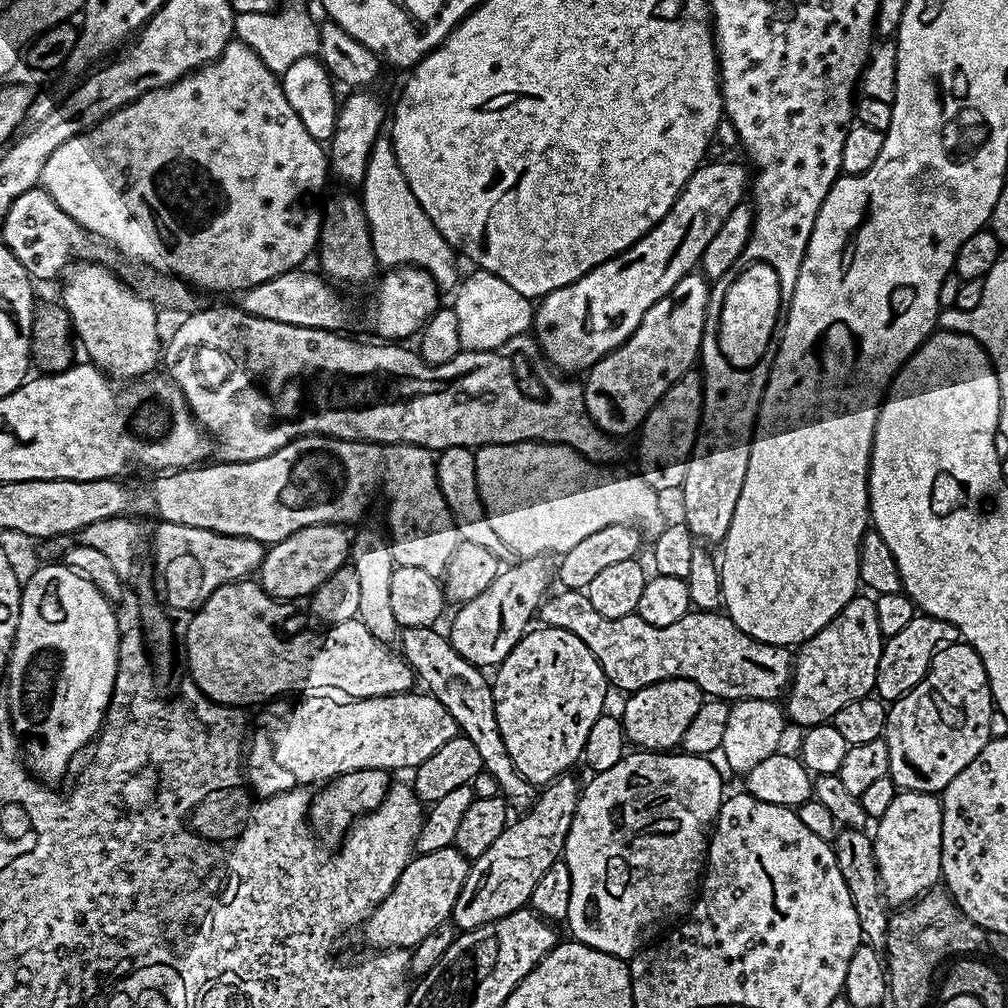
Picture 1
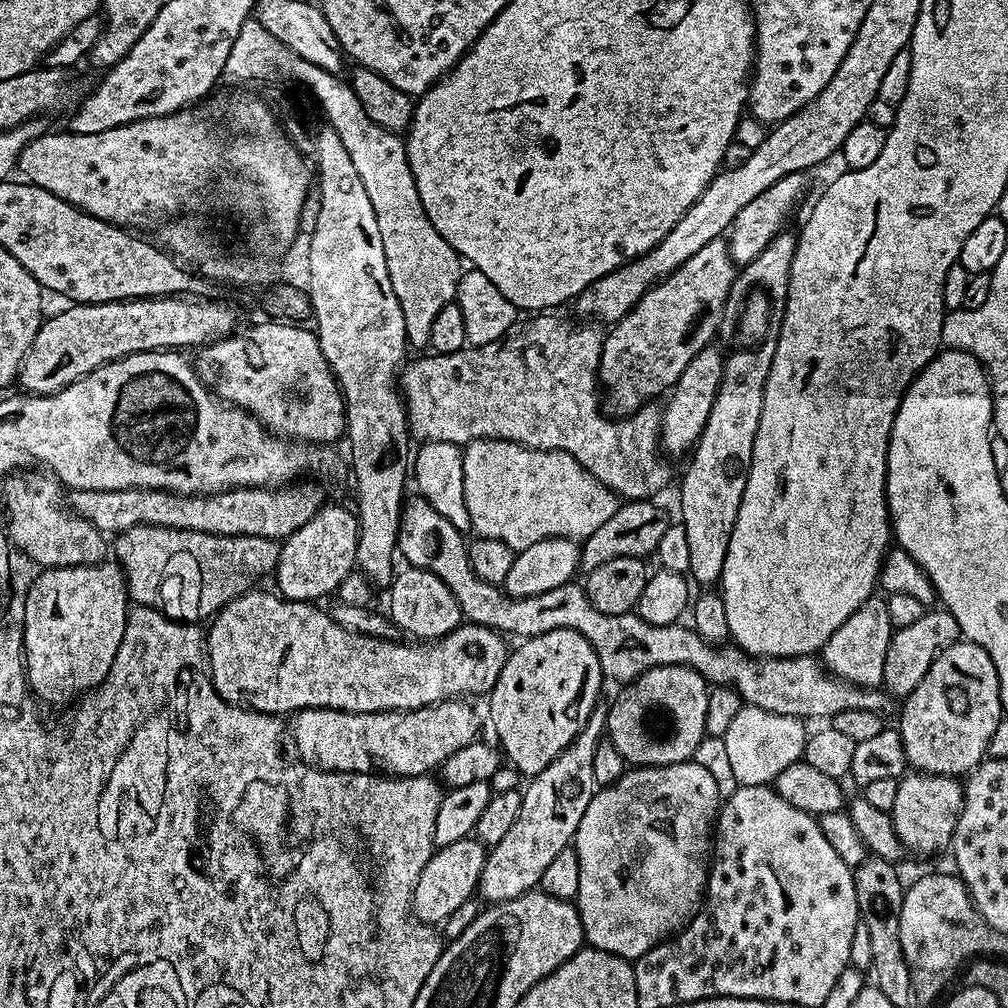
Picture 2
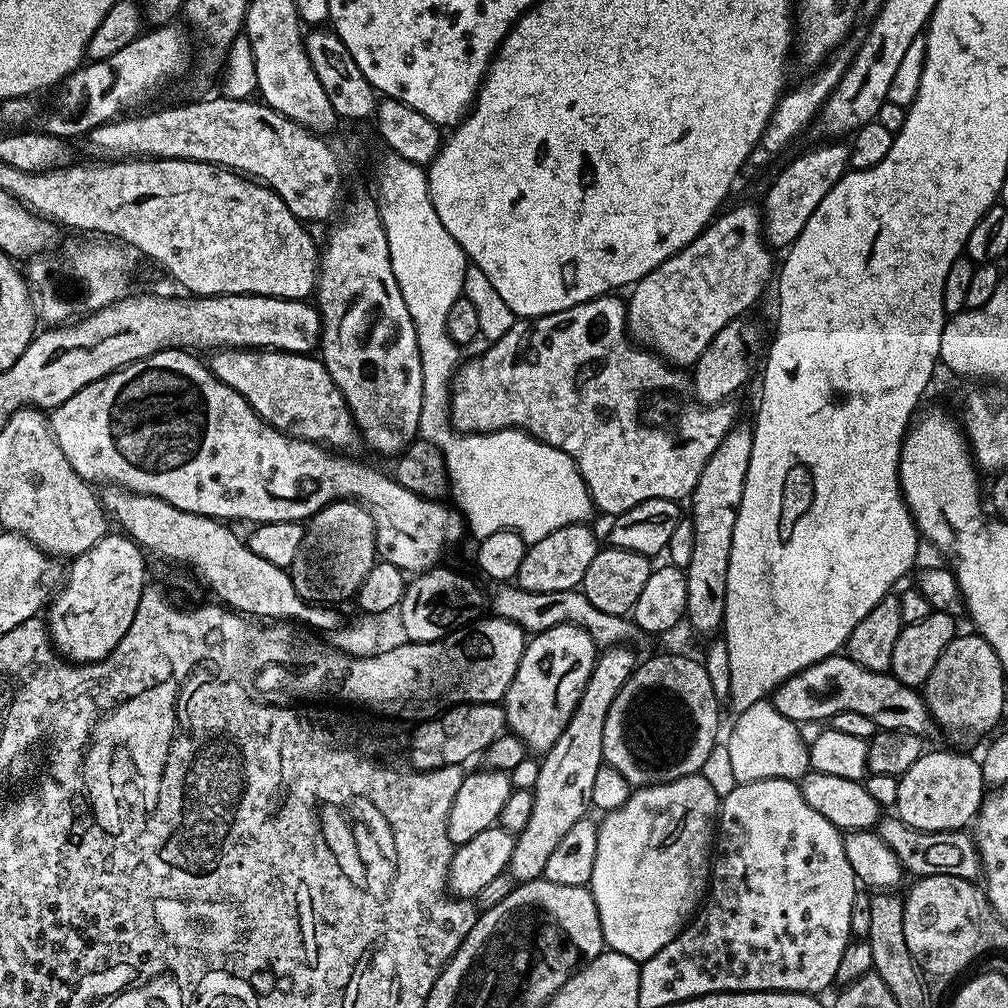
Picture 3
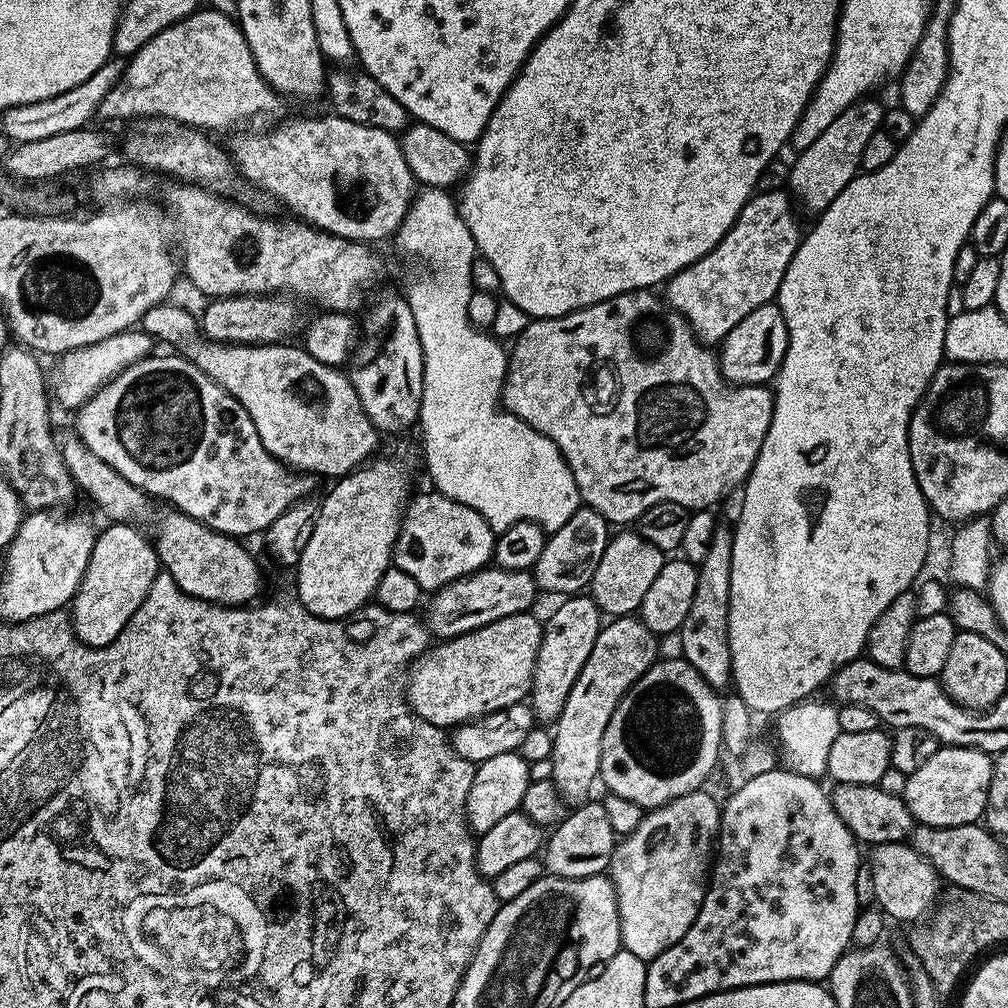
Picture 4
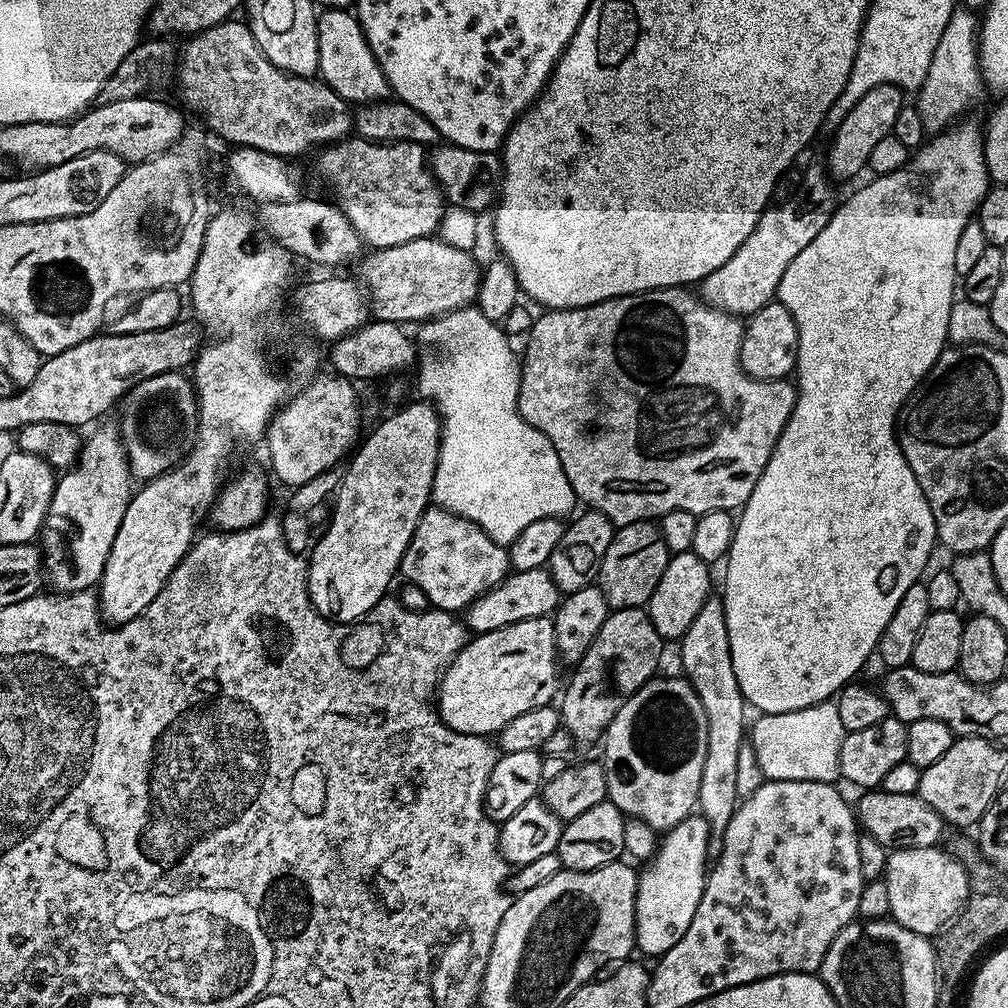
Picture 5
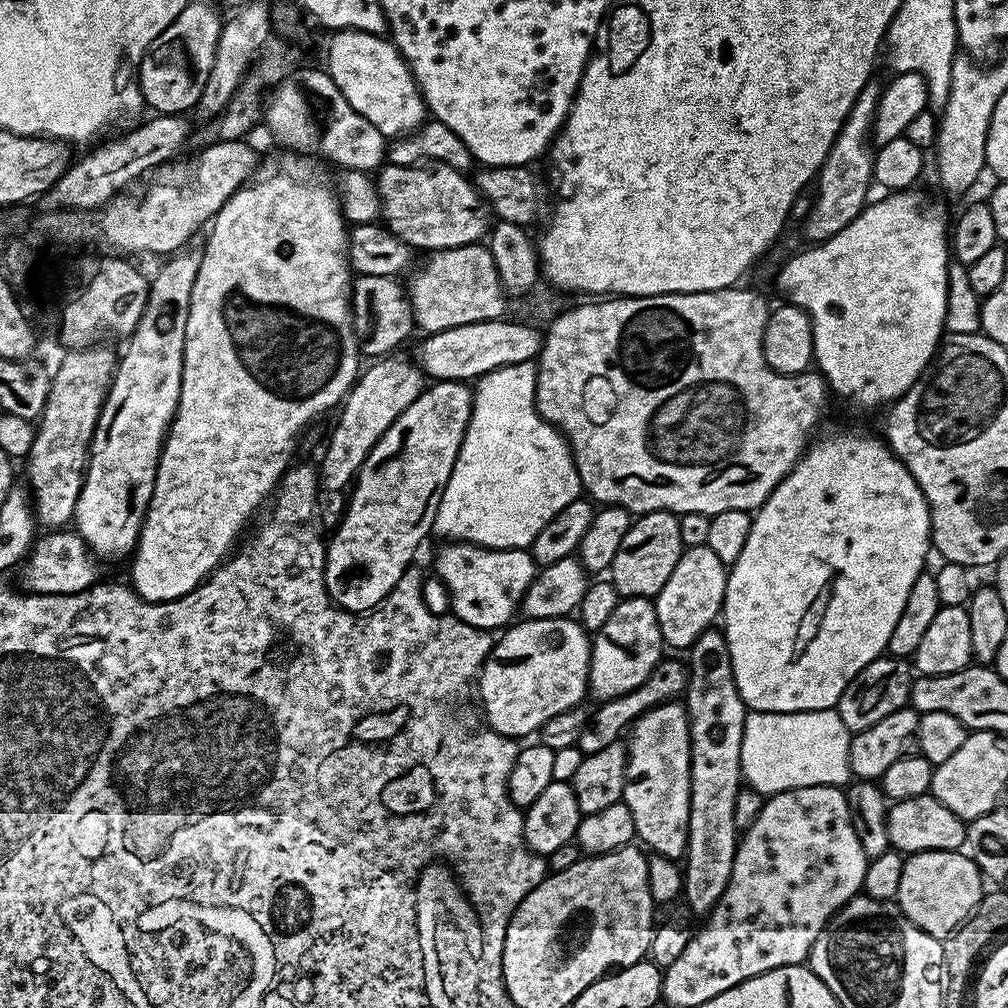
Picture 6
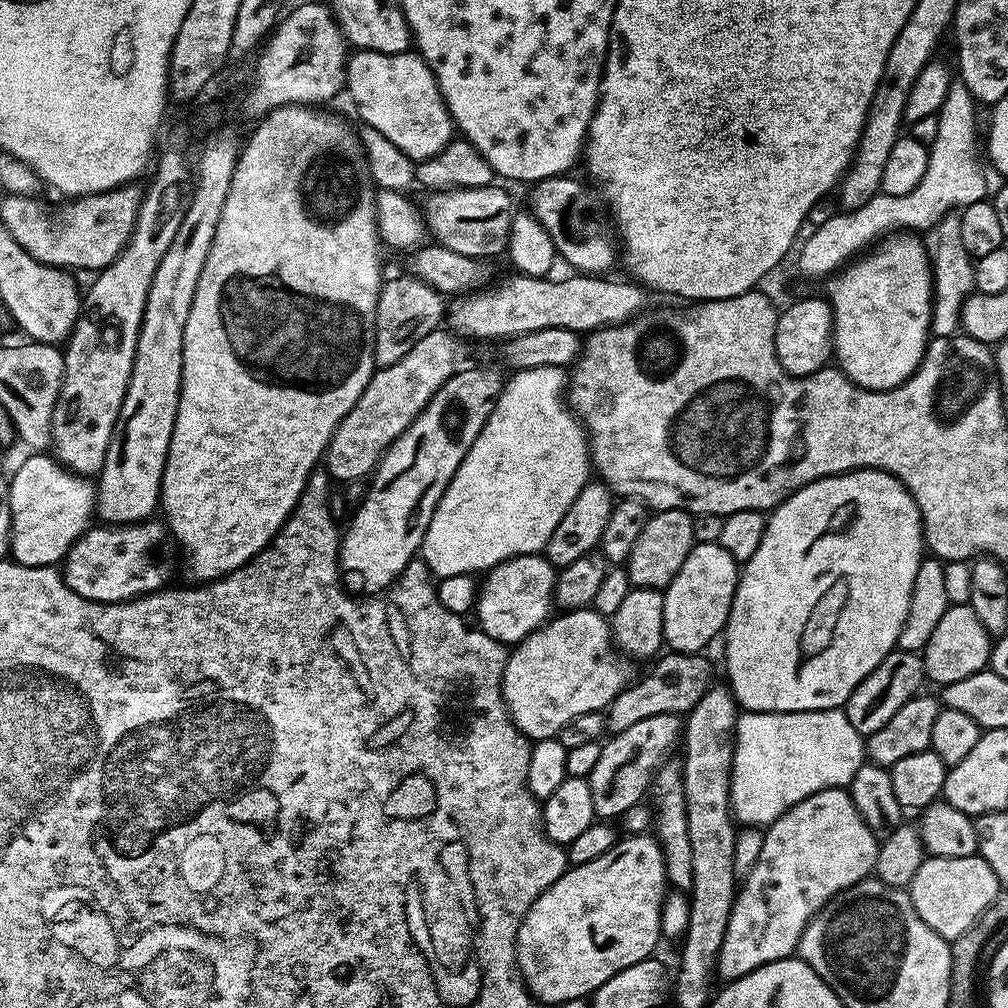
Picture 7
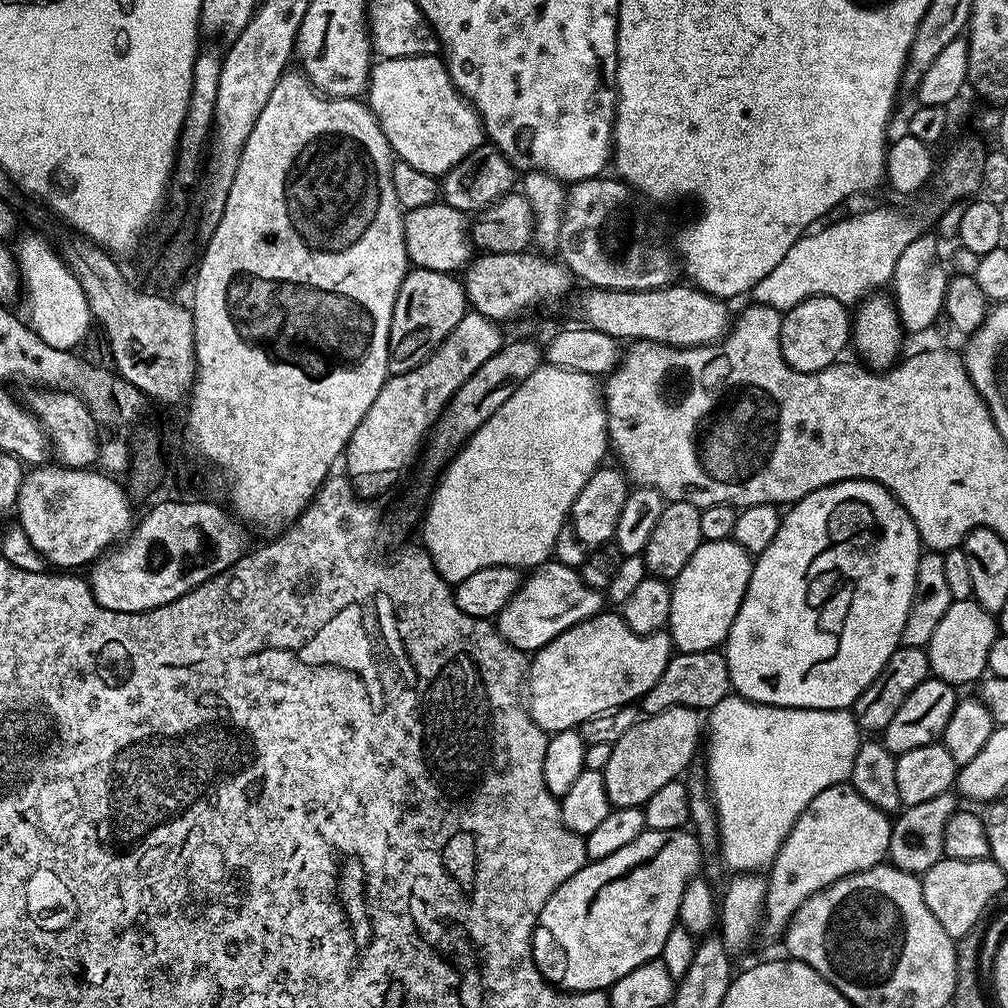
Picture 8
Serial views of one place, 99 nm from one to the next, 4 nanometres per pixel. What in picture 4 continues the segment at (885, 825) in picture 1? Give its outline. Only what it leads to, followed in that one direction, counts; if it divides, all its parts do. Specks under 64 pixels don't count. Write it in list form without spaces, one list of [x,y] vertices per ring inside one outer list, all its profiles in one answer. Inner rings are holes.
[[[941,746],[918,770],[908,773],[904,801],[917,825],[962,826],[975,824],[988,805],[988,791],[994,760],[977,748]]]

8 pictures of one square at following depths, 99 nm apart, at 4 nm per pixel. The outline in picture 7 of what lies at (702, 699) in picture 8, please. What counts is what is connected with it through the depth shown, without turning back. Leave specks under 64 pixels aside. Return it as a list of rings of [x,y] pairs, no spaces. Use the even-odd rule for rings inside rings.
[[[665,651],[655,661],[657,664],[653,666],[652,672],[646,673],[641,680],[633,679],[628,687],[616,695],[614,702],[608,705],[606,709],[607,731],[615,734],[622,730],[630,730],[630,726],[644,721],[645,718],[654,718],[658,714],[680,716],[691,712],[714,684],[712,664],[706,657],[707,655],[695,652]]]

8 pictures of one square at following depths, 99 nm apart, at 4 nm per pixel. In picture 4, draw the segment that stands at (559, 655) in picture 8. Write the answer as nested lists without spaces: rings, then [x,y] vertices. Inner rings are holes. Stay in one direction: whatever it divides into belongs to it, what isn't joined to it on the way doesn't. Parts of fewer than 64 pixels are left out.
[[[531,611],[510,614],[510,618],[498,618],[498,622],[490,622],[486,626],[482,626],[473,632],[467,632],[461,636],[453,636],[445,639],[443,642],[437,643],[440,644],[437,648],[436,645],[429,647],[428,651],[411,665],[410,676],[412,672],[412,681],[409,682],[408,688],[406,684],[406,699],[408,705],[422,718],[426,718],[426,722],[430,722],[434,726],[445,730],[451,730],[455,728],[457,724],[465,724],[468,720],[476,720],[480,716],[485,716],[491,712],[500,712],[504,708],[509,708],[510,706],[521,703],[532,691],[532,675],[534,674],[534,666],[538,658],[540,643],[544,637],[544,624],[542,620],[532,615],[533,613]]]

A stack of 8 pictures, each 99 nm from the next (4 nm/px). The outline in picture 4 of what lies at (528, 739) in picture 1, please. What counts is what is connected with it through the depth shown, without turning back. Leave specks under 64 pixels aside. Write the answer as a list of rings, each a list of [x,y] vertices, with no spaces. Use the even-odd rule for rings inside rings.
[[[588,594],[567,597],[553,610],[552,617],[546,620],[530,693],[530,707],[537,721],[555,722],[560,716],[562,706],[570,694],[570,686],[574,686],[582,666],[586,666],[586,658],[590,658],[590,650],[594,650],[594,638],[598,638],[601,627],[602,613]]]

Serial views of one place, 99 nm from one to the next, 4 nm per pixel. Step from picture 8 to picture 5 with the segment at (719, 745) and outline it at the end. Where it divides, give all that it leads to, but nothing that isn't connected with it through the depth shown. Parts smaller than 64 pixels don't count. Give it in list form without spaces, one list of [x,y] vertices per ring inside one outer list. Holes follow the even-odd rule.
[[[825,702],[793,712],[782,714],[768,712],[757,716],[760,717],[750,724],[750,743],[764,777],[769,780],[817,780],[823,784],[831,784],[841,779],[840,747],[846,733],[842,726],[842,718],[838,718],[835,703]]]

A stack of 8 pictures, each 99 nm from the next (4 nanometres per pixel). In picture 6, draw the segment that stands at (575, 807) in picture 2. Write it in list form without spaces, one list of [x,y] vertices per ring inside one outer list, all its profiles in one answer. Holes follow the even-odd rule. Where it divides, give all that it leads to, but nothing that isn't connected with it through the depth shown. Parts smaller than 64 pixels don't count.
[[[629,596],[621,599],[604,617],[606,618],[600,633],[592,640],[592,657],[588,667],[588,686],[591,695],[593,697],[596,695],[597,701],[600,702],[612,700],[616,696],[624,696],[627,692],[642,686],[642,682],[646,682],[646,678],[650,678],[655,672],[656,665],[660,663],[666,652],[666,645],[656,617],[656,606],[649,597]]]

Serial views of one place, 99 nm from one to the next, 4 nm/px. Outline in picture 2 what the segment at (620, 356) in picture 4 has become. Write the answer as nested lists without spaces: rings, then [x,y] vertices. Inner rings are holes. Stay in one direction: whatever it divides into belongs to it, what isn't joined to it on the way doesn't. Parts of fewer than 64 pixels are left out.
[[[536,314],[528,318],[532,320],[521,319],[513,324],[510,331],[501,340],[495,340],[489,344],[468,346],[455,352],[436,354],[440,355],[436,357],[424,356],[421,360],[414,361],[413,364],[411,361],[403,369],[398,380],[408,410],[409,433],[415,439],[417,436],[417,441],[420,442],[433,440],[434,442],[450,442],[451,444],[467,446],[473,440],[505,440],[511,444],[521,444],[527,448],[541,448],[547,452],[565,452],[576,459],[587,472],[594,474],[594,478],[598,478],[598,482],[602,482],[602,486],[606,486],[611,492],[615,492],[617,497],[623,498],[625,501],[647,500],[655,497],[655,492],[662,491],[667,486],[668,479],[672,476],[671,470],[660,461],[660,456],[662,457],[660,447],[661,405],[656,402],[649,402],[643,404],[636,412],[619,418],[609,418],[605,415],[598,407],[598,373],[600,371],[600,355],[604,349],[605,333],[595,323],[577,322],[575,319],[572,319],[573,321],[563,320],[562,317],[556,315],[560,314]]]

